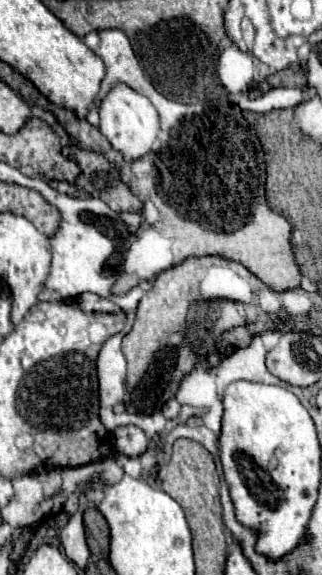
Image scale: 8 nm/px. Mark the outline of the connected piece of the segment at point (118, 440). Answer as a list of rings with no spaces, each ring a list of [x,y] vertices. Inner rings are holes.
[[[124,425],[124,427],[116,427],[112,431],[114,437],[114,447],[118,453],[128,455],[128,457],[138,457],[146,451],[148,447],[148,437],[144,435],[144,431],[136,425]]]

